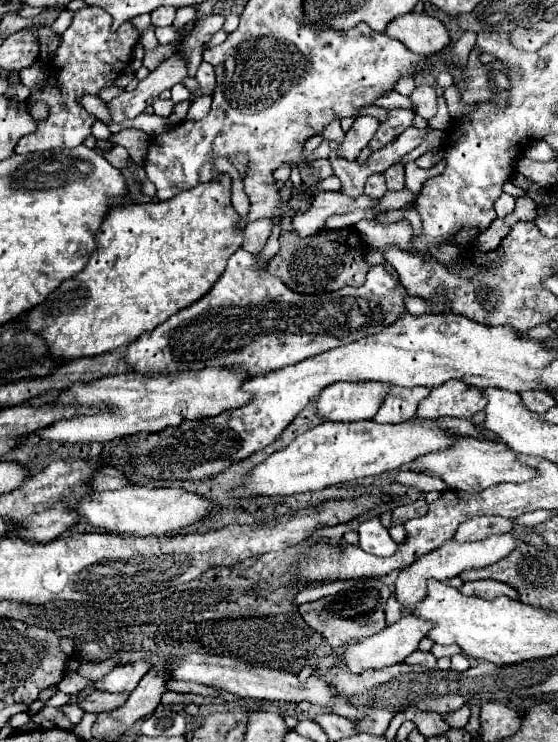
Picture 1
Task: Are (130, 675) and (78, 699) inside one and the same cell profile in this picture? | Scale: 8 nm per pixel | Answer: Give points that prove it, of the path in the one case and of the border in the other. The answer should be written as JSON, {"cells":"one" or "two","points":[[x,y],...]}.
{"cells":"two","points":[[96,689],[100,690],[101,692],[123,693],[128,695]]}

